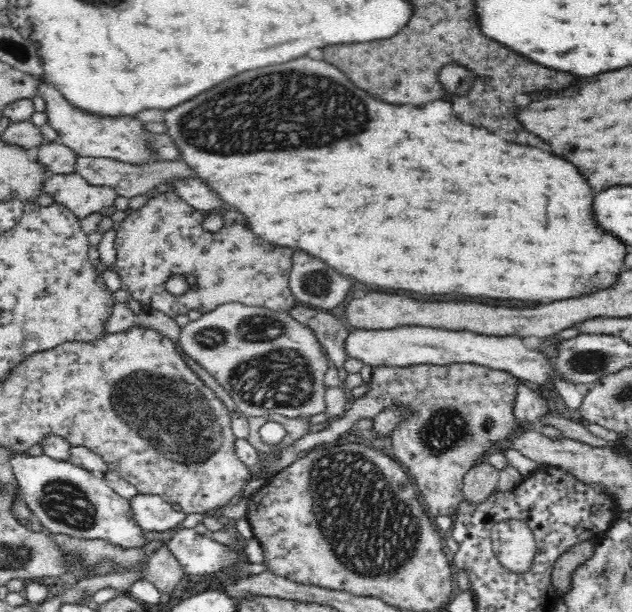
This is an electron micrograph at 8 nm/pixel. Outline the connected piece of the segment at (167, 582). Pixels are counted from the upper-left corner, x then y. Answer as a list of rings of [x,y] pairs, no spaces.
[[[165,545],[150,556],[145,566],[142,579],[150,581],[158,589],[160,595],[174,593],[186,577],[180,562]]]

